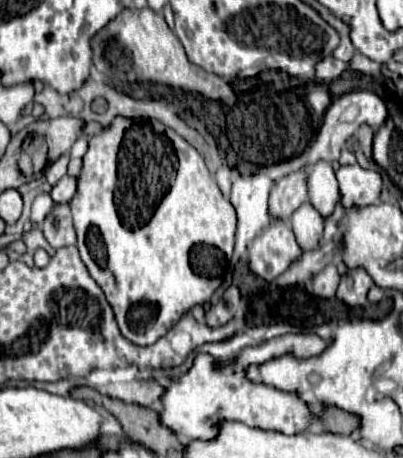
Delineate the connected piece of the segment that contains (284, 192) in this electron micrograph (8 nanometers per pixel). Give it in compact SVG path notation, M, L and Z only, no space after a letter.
M294 169L272 187L268 211L274 219L288 219L306 201L306 197L304 169Z

